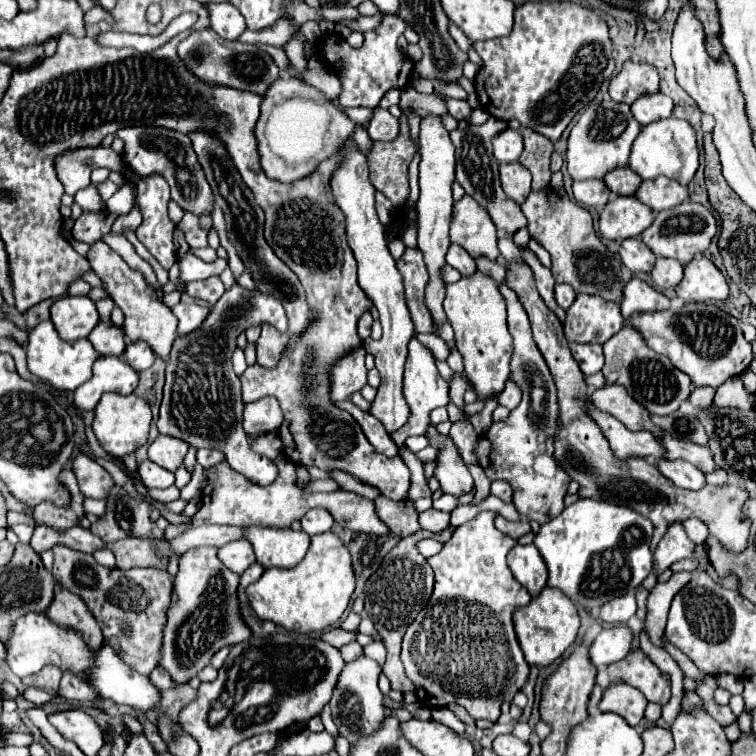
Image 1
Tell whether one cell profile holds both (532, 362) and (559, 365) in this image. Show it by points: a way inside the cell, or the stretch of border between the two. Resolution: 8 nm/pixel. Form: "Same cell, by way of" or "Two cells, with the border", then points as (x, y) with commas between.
Two cells, with the border (524, 309), (530, 319), (533, 337), (538, 345), (538, 350), (542, 353), (554, 379), (560, 409), (559, 419), (561, 420)

